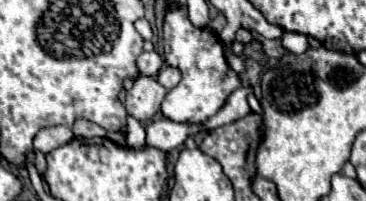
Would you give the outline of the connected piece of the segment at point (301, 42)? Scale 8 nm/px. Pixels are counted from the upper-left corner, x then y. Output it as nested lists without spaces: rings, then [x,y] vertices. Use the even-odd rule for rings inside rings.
[[[286,31],[280,41],[282,41],[282,47],[284,49],[288,49],[290,53],[296,53],[296,55],[298,53],[304,53],[308,49],[308,39],[304,35],[296,35],[296,33]]]

